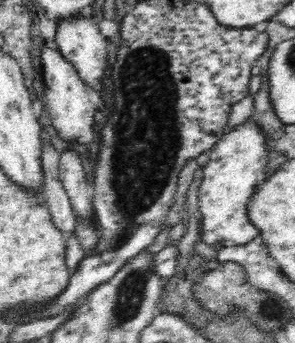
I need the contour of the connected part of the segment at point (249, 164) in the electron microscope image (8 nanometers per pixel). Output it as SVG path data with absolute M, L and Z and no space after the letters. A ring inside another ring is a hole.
M250 117L232 127L214 146L209 154L210 160L203 168L203 180L198 192L204 242L246 244L260 232L250 217L250 204L268 176L272 154L274 149L270 144L268 130Z

